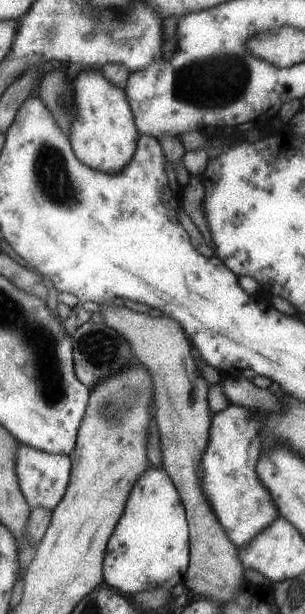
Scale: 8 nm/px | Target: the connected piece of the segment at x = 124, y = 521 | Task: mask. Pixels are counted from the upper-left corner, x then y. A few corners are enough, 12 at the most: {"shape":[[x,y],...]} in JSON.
{"shape":[[148,468],[108,542],[103,583],[132,596],[184,582],[185,507]]}

